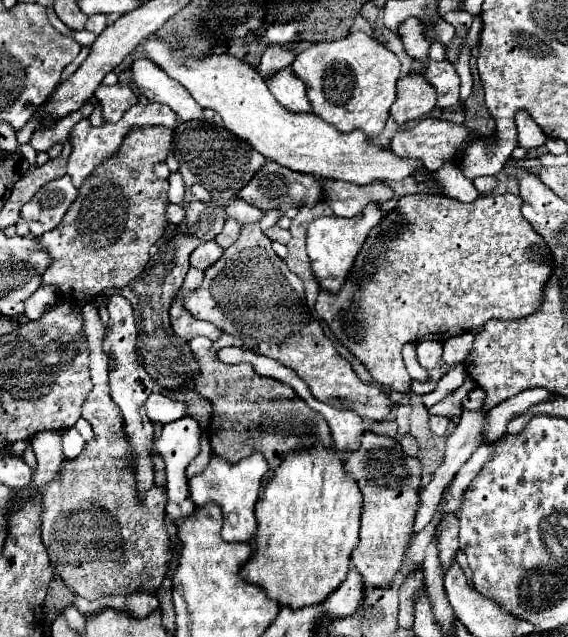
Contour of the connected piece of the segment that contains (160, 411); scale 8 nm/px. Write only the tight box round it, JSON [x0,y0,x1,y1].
[146,391,188,425]

